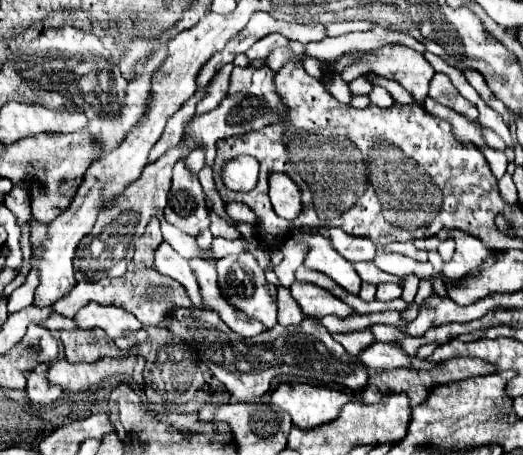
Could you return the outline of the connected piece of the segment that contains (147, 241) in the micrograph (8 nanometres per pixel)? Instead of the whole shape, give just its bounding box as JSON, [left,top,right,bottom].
[133,218,163,268]

